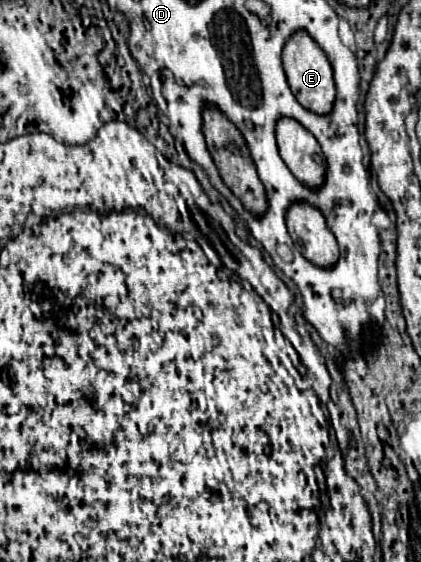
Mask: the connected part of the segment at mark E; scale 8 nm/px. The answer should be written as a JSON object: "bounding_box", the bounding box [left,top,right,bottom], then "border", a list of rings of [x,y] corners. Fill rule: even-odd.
{"bounding_box":[282,33,336,115],"border":[[[296,33],[288,39],[284,51],[282,51],[282,63],[284,71],[288,77],[288,85],[298,99],[298,103],[318,115],[326,115],[332,111],[334,99],[336,99],[336,89],[334,89],[334,79],[332,79],[332,65],[326,57],[326,53],[316,45],[316,41],[308,33]]]}

